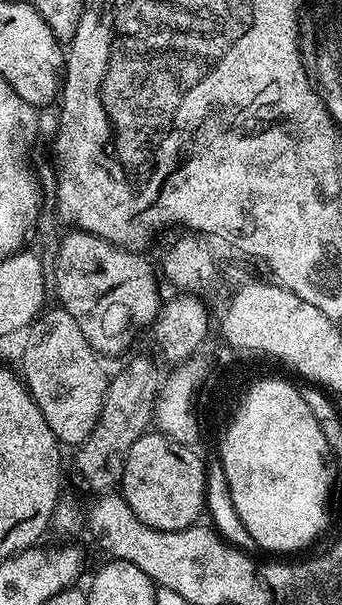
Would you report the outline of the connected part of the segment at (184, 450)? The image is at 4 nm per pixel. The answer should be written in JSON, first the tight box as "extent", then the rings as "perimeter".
{"extent":[119,432,206,530],"perimeter":[[[147,432],[131,444],[125,457],[125,467],[121,473],[119,493],[126,504],[143,522],[155,530],[188,530],[198,525],[197,518],[206,509],[205,504],[205,468],[206,463],[201,462],[199,455],[193,451],[192,445],[177,442],[160,432]]]}

